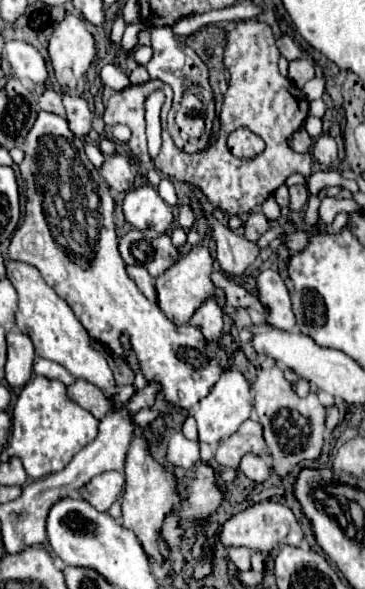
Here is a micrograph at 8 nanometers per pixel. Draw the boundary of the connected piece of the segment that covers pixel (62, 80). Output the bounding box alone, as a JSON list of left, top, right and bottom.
[49,16,97,88]

